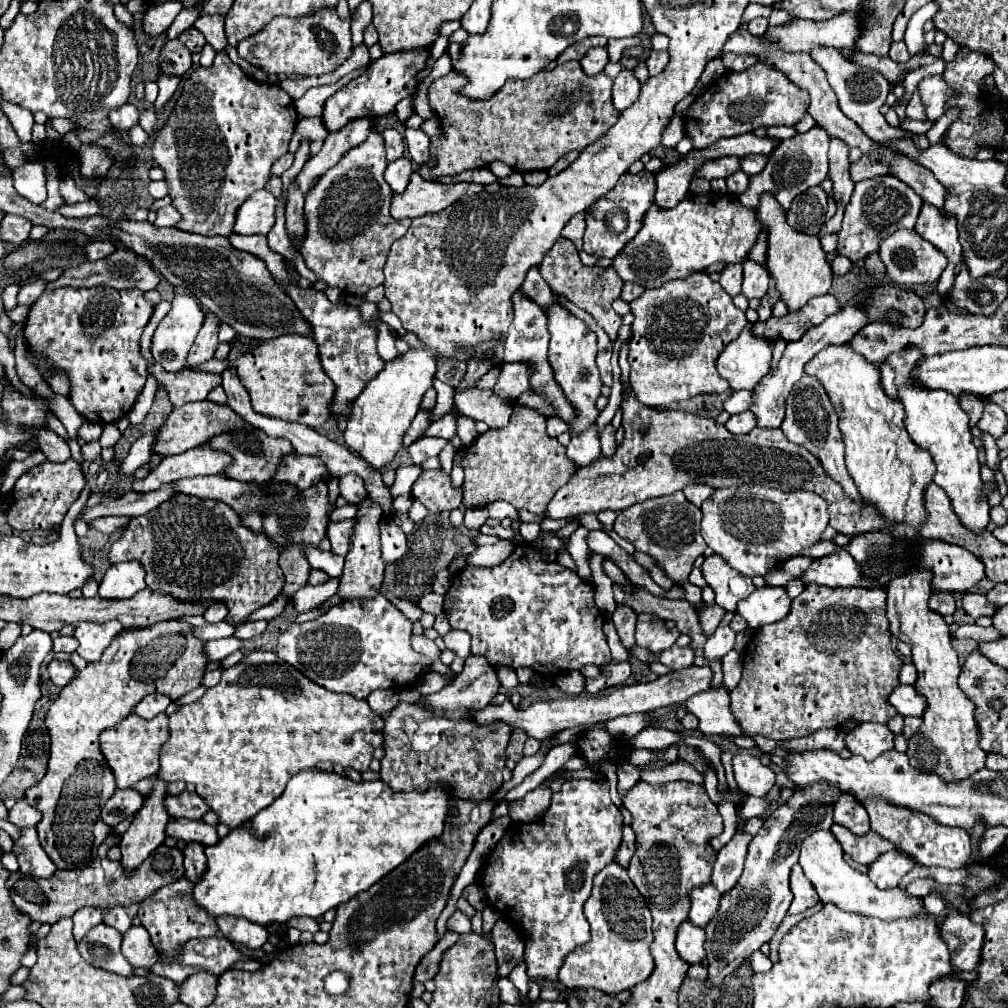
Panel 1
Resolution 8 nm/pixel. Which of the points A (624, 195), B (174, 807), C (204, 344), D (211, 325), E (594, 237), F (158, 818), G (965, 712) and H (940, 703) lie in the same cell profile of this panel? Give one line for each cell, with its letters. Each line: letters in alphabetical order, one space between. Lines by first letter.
A E
B
C D
F
G H

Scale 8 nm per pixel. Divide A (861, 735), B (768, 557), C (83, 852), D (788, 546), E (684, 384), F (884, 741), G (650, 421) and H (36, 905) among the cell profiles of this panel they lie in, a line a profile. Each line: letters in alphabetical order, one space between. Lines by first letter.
A F
B D
C
E
G
H

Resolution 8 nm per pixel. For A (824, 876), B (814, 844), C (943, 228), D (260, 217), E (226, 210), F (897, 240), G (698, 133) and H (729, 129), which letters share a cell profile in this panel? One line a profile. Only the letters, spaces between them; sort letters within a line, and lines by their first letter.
A B
C
D
E
F
G H

